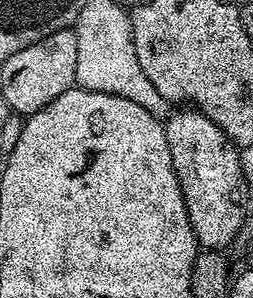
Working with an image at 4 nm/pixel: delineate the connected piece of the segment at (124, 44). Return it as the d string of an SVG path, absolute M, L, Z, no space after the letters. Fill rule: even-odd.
M74 24L72 31L76 34L76 78L75 85L79 88L87 88L90 92L103 92L120 98L128 98L128 102L136 102L148 110L156 119L165 121L171 115L172 105L170 101L152 86L148 74L140 70L140 58L136 58L136 46L130 24Z

